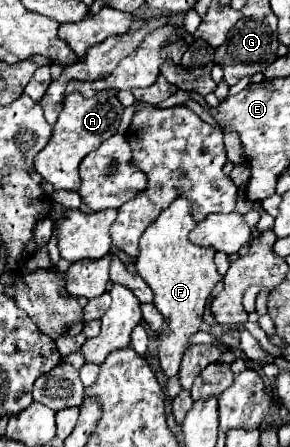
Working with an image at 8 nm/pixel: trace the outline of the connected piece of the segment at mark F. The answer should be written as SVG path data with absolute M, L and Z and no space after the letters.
M186 198L172 202L158 220L146 228L140 238L140 254L136 256L136 270L154 292L154 306L168 326L158 332L158 360L166 378L178 374L182 356L192 346L190 336L200 330L206 298L214 284L222 280L214 266L214 250L198 248L188 240L188 232L196 226L190 208L190 200Z

